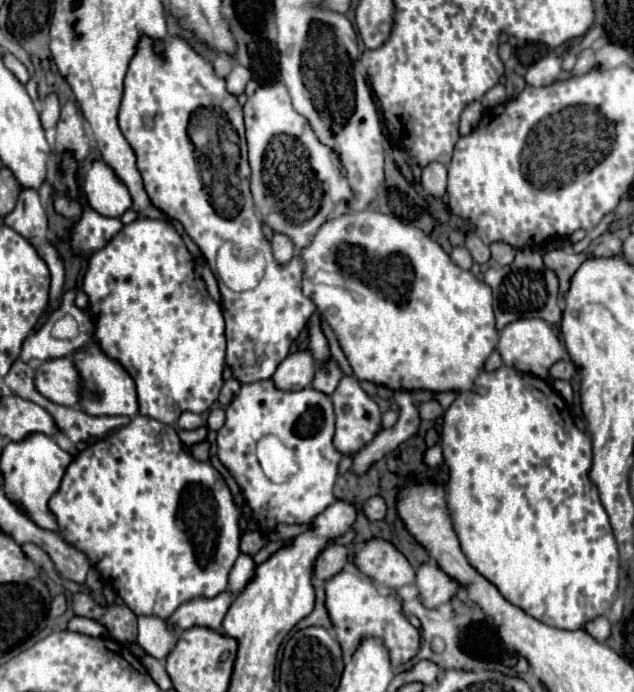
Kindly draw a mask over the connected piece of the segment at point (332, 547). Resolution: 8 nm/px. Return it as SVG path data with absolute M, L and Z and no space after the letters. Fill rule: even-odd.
M329 543L329 545L319 553L319 557L315 559L313 575L315 575L317 579L327 581L329 577L333 577L335 573L339 573L339 571L343 569L343 561L349 561L347 547Z

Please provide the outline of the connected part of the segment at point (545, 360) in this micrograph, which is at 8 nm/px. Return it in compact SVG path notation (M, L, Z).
M521 319L521 321L513 321L505 325L503 333L499 333L497 349L503 355L505 365L521 369L523 373L531 373L541 379L549 377L549 367L557 363L565 353L565 347L559 343L551 325L541 319Z

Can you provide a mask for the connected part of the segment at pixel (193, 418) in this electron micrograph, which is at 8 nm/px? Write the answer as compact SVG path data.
M183 413L177 421L177 429L197 429L201 425L203 425L203 419L197 413Z

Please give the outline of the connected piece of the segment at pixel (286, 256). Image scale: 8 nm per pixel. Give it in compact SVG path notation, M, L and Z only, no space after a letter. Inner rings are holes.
M273 235L271 247L273 247L273 257L275 257L275 261L279 265L285 265L285 263L289 263L295 257L295 245L289 241L289 237Z

